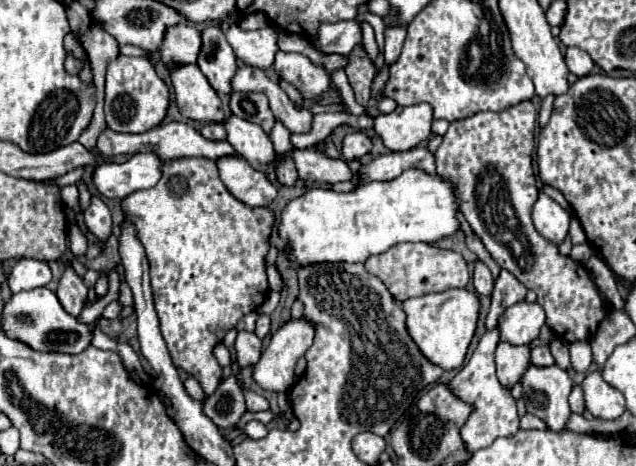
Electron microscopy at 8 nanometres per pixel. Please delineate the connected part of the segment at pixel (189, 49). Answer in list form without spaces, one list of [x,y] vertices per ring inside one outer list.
[[[179,22],[165,30],[165,42],[159,46],[159,60],[171,70],[173,66],[195,64],[201,50],[201,34],[193,24]]]

